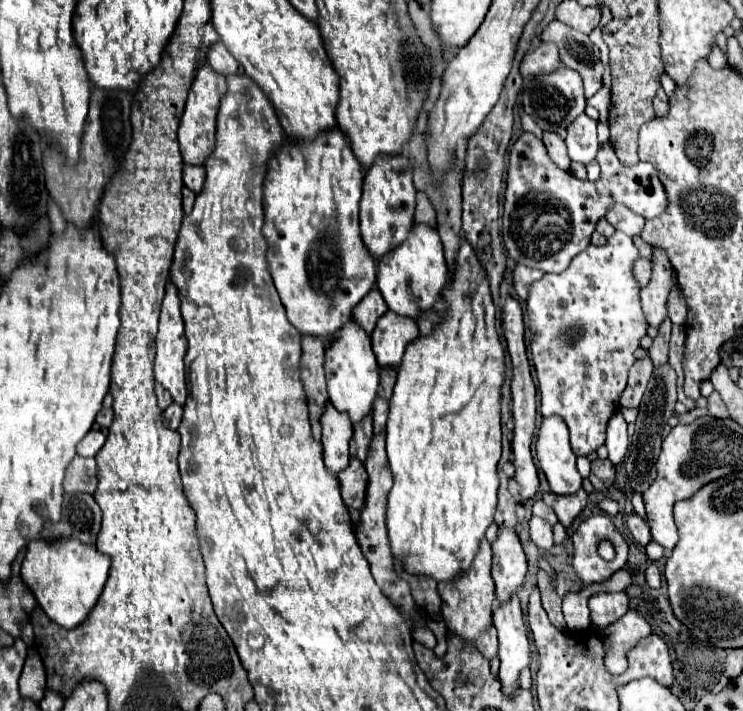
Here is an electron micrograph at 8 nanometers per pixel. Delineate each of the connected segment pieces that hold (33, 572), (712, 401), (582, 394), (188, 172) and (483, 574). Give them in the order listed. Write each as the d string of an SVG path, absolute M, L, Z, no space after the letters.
M43 538L31 540L21 566L21 578L35 594L39 606L53 622L67 630L87 618L103 592L107 576L109 556L99 552L97 546L83 544L77 538L59 538L55 542L47 542Z
M713 390L711 396L707 398L707 410L709 410L709 414L715 416L715 418L727 418L727 408L725 408L721 396L719 396L715 390Z
M617 230L611 238L607 238L605 246L591 244L571 260L567 270L561 274L545 274L529 290L529 348L541 390L541 414L545 418L557 414L565 420L571 434L571 448L577 456L587 456L605 442L607 422L619 408L619 396L627 386L627 374L635 362L633 352L639 348L639 340L647 334L647 322L639 302L641 286L633 276L633 262L637 258L639 252L633 240Z
M183 166L183 184L199 194L203 190L203 182L205 182L205 168L203 166Z
M487 538L481 540L471 566L463 574L459 574L459 578L439 582L437 590L443 600L441 614L445 618L447 628L467 642L477 640L479 634L491 624L491 610L495 602L495 584L491 578L491 544L487 542Z

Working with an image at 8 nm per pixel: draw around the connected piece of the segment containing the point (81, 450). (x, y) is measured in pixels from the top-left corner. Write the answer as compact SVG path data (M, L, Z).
M89 430L87 436L77 444L77 454L95 456L103 444L105 444L105 436L99 430Z

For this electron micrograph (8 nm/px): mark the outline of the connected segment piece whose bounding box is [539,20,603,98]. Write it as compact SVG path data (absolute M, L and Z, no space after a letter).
M553 20L543 28L539 40L553 42L559 48L561 62L581 74L587 98L591 98L601 88L603 64L599 60L599 48L589 40L587 34L581 34L575 28Z

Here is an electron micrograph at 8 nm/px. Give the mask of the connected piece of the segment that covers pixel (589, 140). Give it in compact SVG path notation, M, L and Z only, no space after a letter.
M581 114L567 126L565 138L571 160L579 160L583 164L589 164L595 160L599 142L597 142L597 122L591 120L587 114Z

